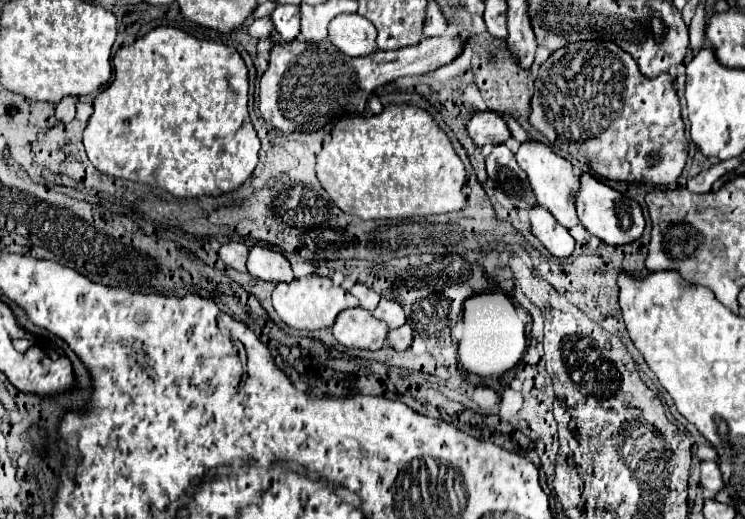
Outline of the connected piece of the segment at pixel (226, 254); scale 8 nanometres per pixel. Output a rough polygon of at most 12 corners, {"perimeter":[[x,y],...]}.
{"perimeter":[[226,242],[220,248],[224,264],[246,272],[250,248],[244,242]]}

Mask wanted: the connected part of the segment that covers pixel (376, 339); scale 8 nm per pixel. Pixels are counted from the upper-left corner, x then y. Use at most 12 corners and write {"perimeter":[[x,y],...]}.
{"perimeter":[[358,306],[332,334],[348,348],[378,350],[388,326]]}

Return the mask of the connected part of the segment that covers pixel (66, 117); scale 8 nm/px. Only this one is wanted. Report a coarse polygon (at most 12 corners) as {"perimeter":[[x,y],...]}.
{"perimeter":[[76,98],[56,104],[56,118],[72,122],[76,116]]}

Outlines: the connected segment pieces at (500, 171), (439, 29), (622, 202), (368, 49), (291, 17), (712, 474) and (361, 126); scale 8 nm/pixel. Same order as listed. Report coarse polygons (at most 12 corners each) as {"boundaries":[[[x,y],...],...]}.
{"boundaries":[[[508,146],[486,160],[488,178],[516,208],[536,208],[526,172]],[[428,2],[424,36],[442,36],[446,20],[436,2]],[[582,174],[580,224],[606,244],[644,232],[640,204]],[[360,14],[330,22],[330,42],[348,56],[376,52],[376,28]],[[282,4],[272,22],[284,42],[300,34],[300,10]],[[716,462],[700,464],[700,484],[710,492],[722,490]],[[430,112],[346,116],[316,156],[362,220],[466,206],[462,160]]]}

